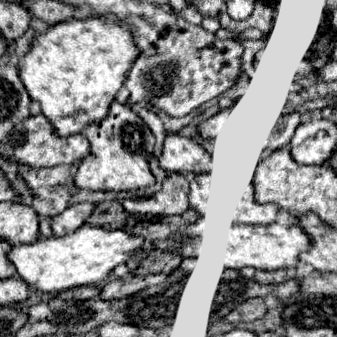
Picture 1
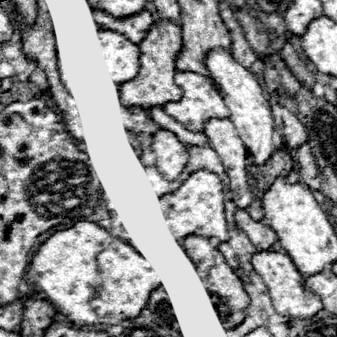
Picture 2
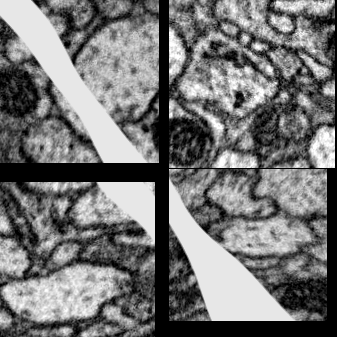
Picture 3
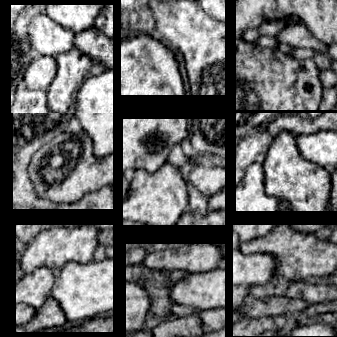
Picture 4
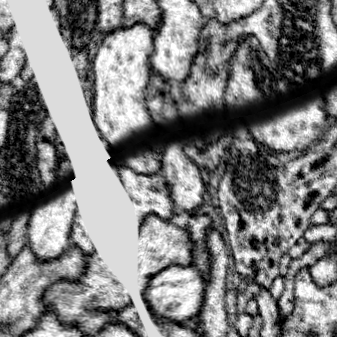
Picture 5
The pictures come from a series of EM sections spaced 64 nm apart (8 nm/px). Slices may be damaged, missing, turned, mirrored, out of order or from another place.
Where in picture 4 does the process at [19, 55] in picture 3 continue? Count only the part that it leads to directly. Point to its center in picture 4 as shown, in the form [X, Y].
[41, 74]

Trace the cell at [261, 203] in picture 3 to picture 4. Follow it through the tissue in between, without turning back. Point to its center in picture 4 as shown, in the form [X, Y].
[250, 203]

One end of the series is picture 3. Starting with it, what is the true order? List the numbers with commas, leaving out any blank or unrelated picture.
3, 1, 5, 2, 4

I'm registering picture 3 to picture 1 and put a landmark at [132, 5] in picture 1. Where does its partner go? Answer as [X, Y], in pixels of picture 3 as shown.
[181, 9]

